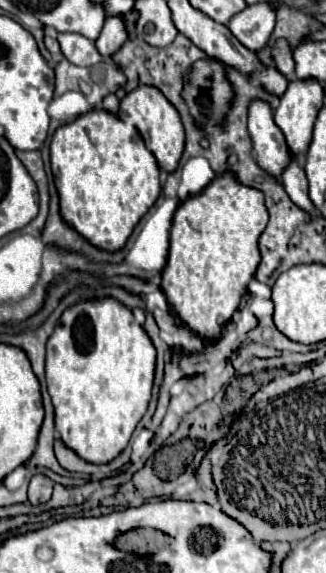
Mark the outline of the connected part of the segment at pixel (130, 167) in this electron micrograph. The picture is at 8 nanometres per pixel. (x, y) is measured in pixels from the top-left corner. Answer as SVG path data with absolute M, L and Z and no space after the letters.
M103 108L87 112L77 120L57 128L51 140L51 172L59 192L61 218L89 244L107 252L117 252L125 246L141 216L155 204L161 194L157 160L145 148L139 132Z

